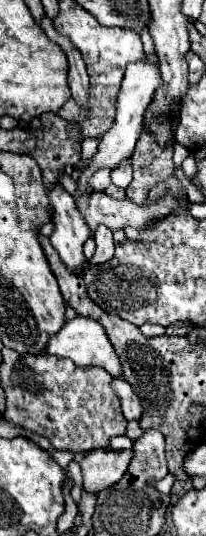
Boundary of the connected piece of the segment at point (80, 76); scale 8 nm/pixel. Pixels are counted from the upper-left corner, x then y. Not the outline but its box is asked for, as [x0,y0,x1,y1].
[42,17,88,107]

